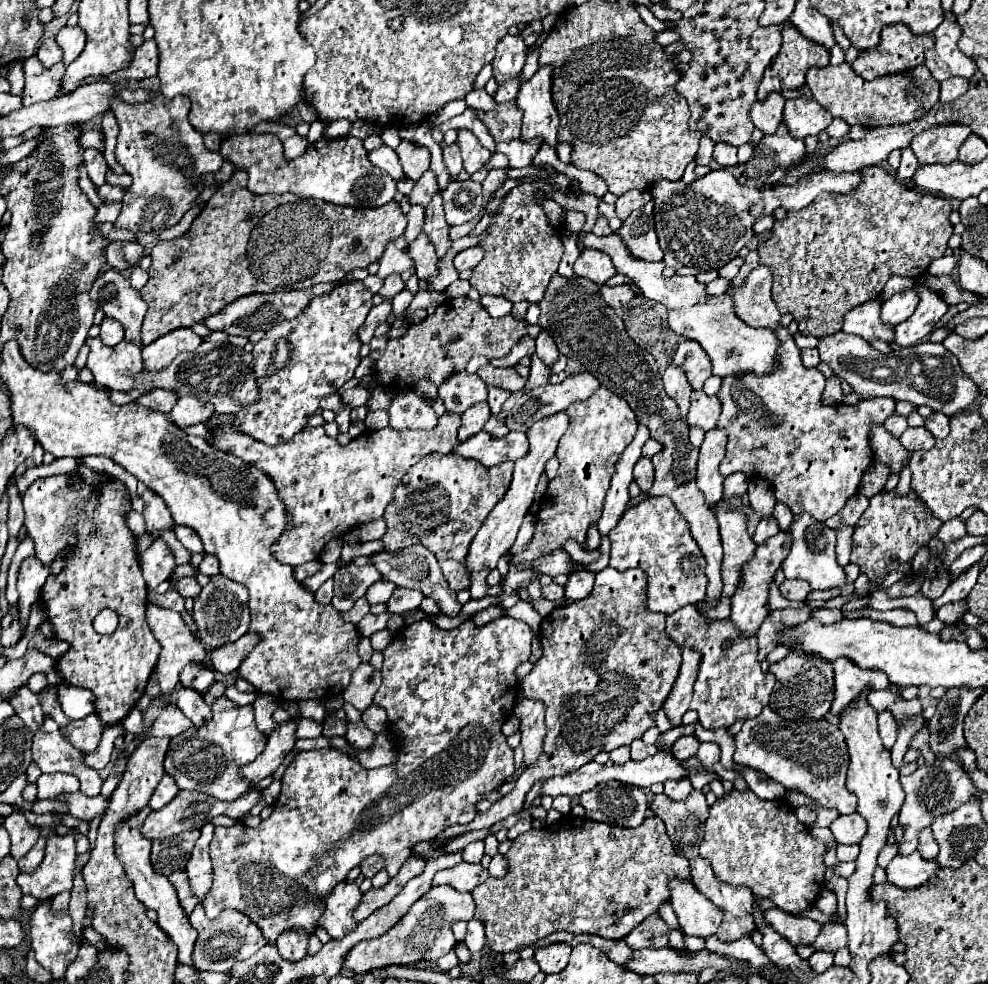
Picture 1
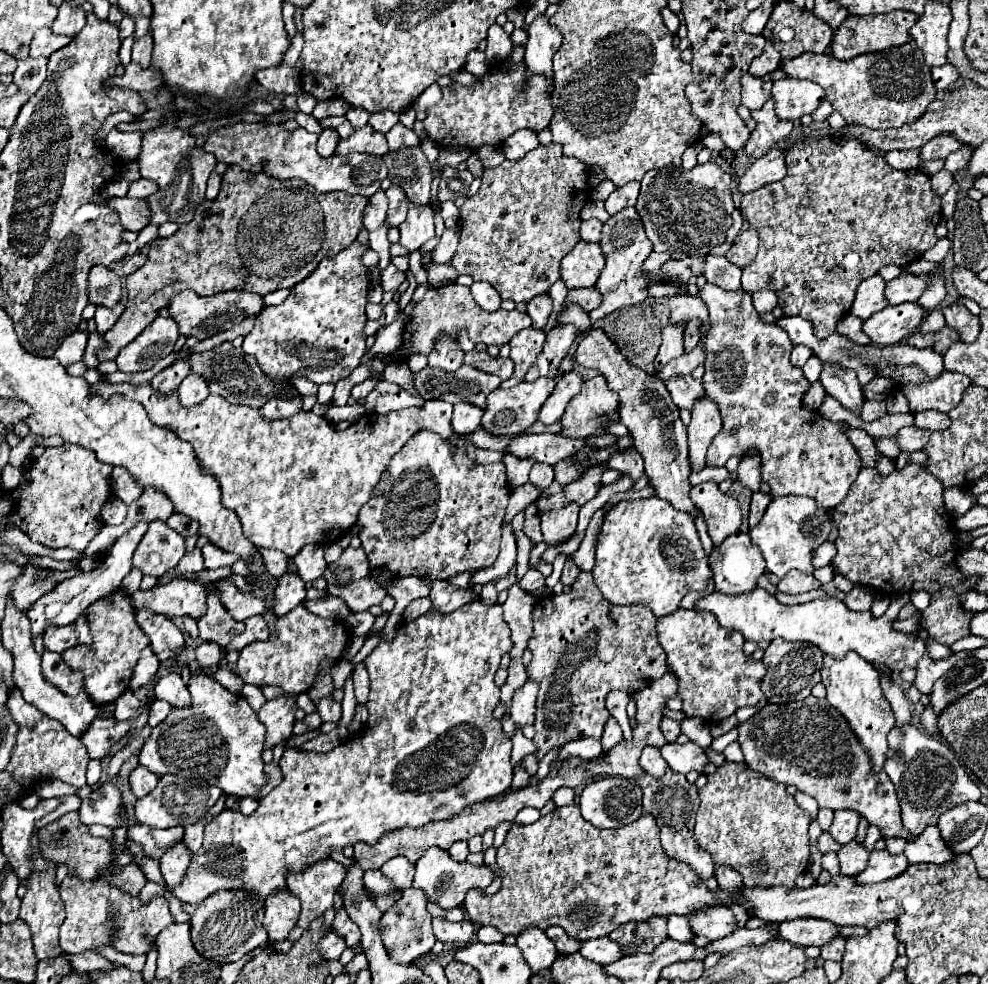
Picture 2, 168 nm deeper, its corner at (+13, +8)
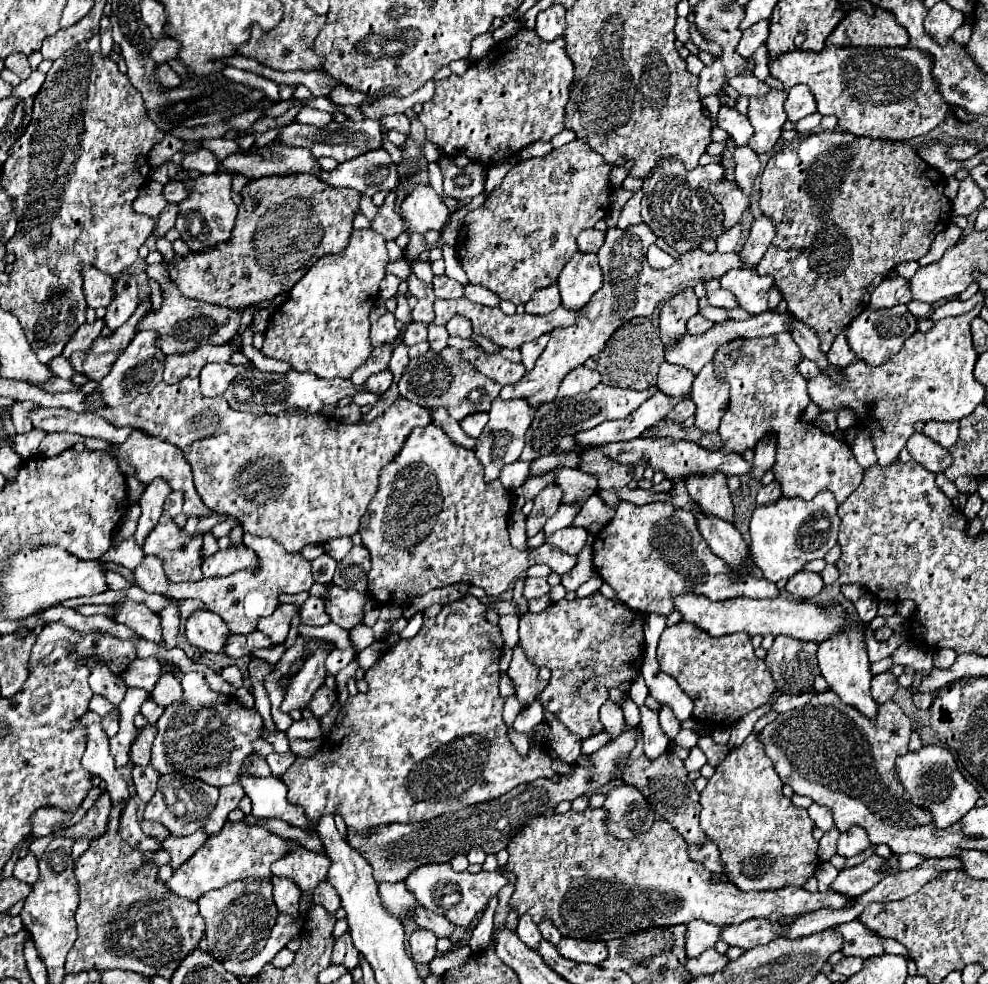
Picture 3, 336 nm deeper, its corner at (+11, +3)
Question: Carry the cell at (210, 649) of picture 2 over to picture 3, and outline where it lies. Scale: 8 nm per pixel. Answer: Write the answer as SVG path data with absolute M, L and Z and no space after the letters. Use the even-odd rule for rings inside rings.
M235 665L225 667L225 669L221 671L221 677L223 677L225 681L229 681L233 687L243 687L243 673L241 673L241 669L235 667Z

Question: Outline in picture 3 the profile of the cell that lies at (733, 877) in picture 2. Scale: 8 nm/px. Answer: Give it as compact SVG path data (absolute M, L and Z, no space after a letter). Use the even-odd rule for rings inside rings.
M707 837L701 845L687 843L687 853L689 853L689 859L691 859L691 861L701 861L707 871L725 875L725 867L723 867L723 863L721 863L719 849L717 849L717 845L715 845L709 837Z

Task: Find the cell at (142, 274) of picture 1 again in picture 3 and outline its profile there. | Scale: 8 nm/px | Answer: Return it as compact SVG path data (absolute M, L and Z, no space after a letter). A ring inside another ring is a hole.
M161 263L161 265L147 265L145 271L147 271L147 275L151 275L159 283L163 283L161 285L163 303L161 303L161 311L147 311L139 319L137 331L145 331L145 329L155 331L157 347L165 355L179 353L179 351L191 351L191 347L199 347L199 345L223 345L223 343L231 341L237 335L239 311L229 309L229 307L215 307L211 303L195 301L195 299L189 299L189 297L181 295L177 285L171 281L169 269L165 267L165 263Z

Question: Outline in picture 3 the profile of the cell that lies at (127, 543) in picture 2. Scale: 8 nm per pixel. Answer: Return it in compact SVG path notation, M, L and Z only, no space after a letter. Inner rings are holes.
M153 479L143 497L139 499L139 505L143 509L141 513L141 519L139 519L139 525L137 525L137 531L135 531L135 539L139 545L143 545L145 537L149 535L149 531L157 525L159 517L161 517L161 511L163 511L163 503L167 499L167 495L171 493L173 489L169 487L169 483L165 479Z

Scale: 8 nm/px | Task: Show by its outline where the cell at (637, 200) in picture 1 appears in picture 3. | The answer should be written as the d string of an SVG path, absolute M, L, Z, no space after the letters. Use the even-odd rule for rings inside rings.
M637 191L637 193L627 201L627 205L625 205L623 211L621 211L619 223L617 223L619 229L627 229L627 227L631 227L631 225L639 225L639 223L641 223L641 199L643 199L643 191Z

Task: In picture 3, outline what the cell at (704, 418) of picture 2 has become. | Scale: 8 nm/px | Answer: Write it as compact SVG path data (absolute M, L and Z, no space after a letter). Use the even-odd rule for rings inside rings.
M713 361L695 377L691 399L697 405L695 427L701 431L717 431L721 417L729 407L729 383L725 379L717 379Z

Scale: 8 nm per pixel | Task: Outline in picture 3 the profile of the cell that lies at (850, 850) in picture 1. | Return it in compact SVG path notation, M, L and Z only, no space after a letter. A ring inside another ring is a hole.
M835 827L829 829L829 831L821 837L821 841L819 841L819 851L817 851L817 855L819 855L821 861L829 861L829 859L837 853L837 851L835 851L837 839L839 839L839 831L837 831Z

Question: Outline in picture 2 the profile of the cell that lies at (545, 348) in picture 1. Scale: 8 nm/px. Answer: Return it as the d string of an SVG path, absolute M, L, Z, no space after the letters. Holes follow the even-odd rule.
M539 294L539 296L535 296L535 298L529 302L529 306L527 306L527 314L529 314L529 318L533 320L531 328L543 330L545 324L547 324L547 320L549 320L549 314L551 314L551 298L549 298L549 294Z

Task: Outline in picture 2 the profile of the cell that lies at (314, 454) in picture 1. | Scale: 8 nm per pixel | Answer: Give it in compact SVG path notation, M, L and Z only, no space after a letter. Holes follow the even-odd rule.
M149 382L141 386L105 384L105 386L95 386L93 390L97 390L103 398L109 398L109 394L123 394L129 400L141 402L153 424L173 428L179 438L191 442L203 468L213 472L213 476L219 480L223 492L223 504L229 510L237 512L243 524L243 536L257 548L281 550L289 558L293 558L305 544L333 544L341 536L345 536L349 528L355 524L361 506L369 502L371 492L377 486L389 460L407 444L407 440L413 438L413 434L421 430L433 430L449 444L457 448L465 448L467 458L473 462L491 464L503 460L503 454L499 452L473 446L469 434L457 434L451 428L453 404L443 400L427 400L425 406L421 408L407 408L385 416L373 414L373 420L363 416L355 420L349 428L335 430L323 416L315 416L313 412L303 412L303 410L293 414L291 418L277 420L271 424L265 422L257 414L257 410L247 406L233 406L225 398L213 394L209 394L199 406L183 408L177 402L177 392L157 394L149 386Z

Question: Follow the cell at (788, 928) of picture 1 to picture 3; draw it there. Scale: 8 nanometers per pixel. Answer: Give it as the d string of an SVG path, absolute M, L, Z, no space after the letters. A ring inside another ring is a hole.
M857 919L851 921L851 923L837 925L835 929L845 939L845 943L843 943L843 953L845 955L871 959L871 957L879 957L879 955L885 953L883 937L879 937L875 931L871 931L867 925L863 925Z

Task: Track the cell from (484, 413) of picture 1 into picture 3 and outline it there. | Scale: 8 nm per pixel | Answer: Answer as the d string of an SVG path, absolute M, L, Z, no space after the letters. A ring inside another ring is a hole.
M477 413L477 415L469 415L467 419L463 419L461 421L461 427L463 427L465 435L477 439L481 435L483 427L487 425L487 421L489 421L489 415L487 413Z

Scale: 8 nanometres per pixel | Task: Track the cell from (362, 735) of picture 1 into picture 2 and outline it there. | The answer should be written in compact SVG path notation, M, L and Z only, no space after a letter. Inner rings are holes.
M331 696L317 702L317 712L323 722L339 722L341 720L341 704L335 702Z

